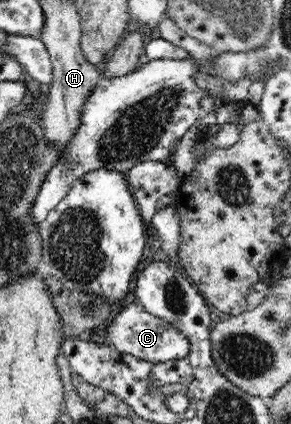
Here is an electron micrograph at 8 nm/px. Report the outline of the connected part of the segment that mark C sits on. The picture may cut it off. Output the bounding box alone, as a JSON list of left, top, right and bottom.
[103,302,191,365]

